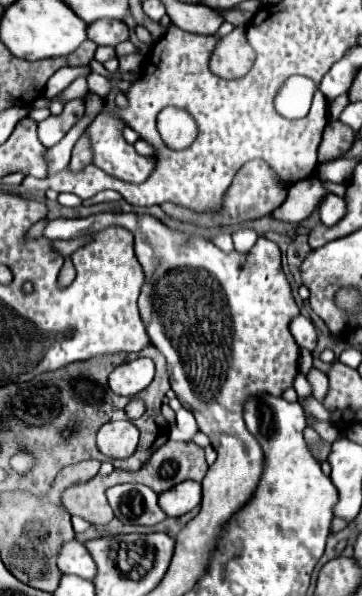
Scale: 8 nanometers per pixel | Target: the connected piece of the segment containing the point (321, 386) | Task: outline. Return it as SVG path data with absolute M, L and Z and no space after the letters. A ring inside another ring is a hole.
M311 368L311 372L307 374L307 380L311 382L313 386L313 396L319 401L322 401L329 390L329 381L325 373L317 370L317 368Z

